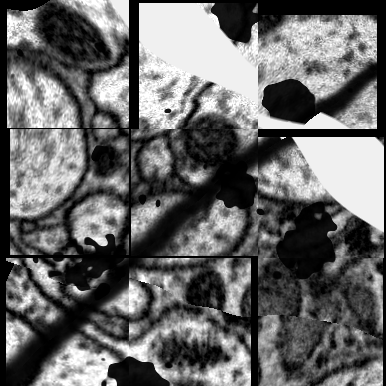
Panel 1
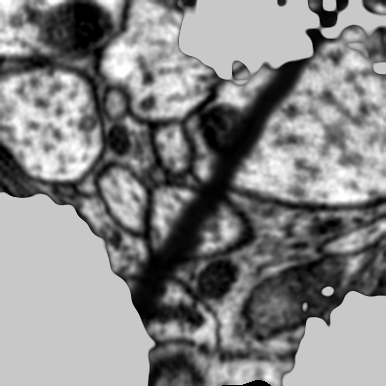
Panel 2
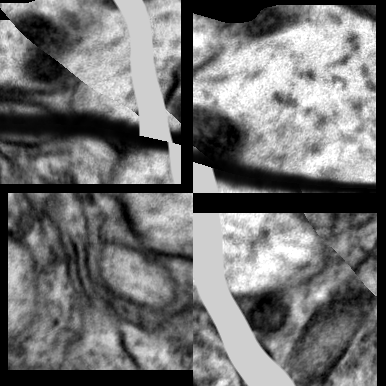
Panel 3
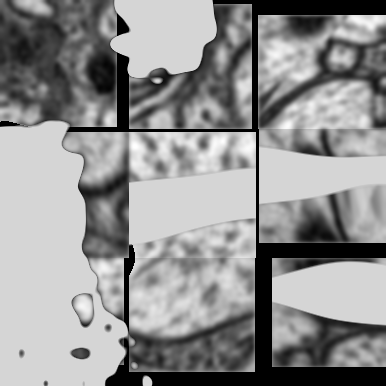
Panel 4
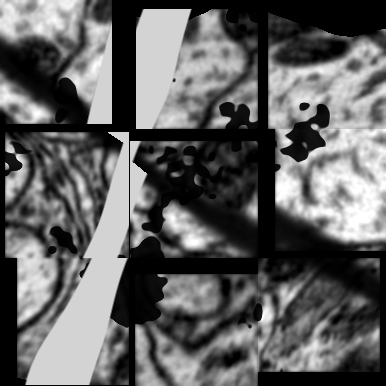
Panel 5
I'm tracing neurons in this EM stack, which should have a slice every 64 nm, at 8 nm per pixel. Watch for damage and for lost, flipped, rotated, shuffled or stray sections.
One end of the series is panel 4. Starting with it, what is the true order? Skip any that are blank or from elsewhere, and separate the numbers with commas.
4, 2, 1, 3, 5

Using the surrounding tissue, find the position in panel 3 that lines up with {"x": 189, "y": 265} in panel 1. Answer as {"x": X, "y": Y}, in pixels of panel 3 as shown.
{"x": 255, "y": 290}

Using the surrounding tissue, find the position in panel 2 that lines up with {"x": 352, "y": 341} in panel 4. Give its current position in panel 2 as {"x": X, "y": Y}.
{"x": 68, "y": 79}

